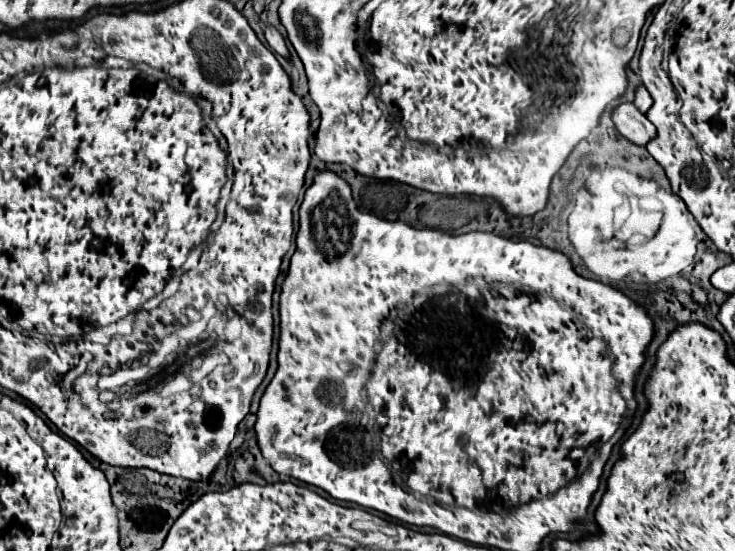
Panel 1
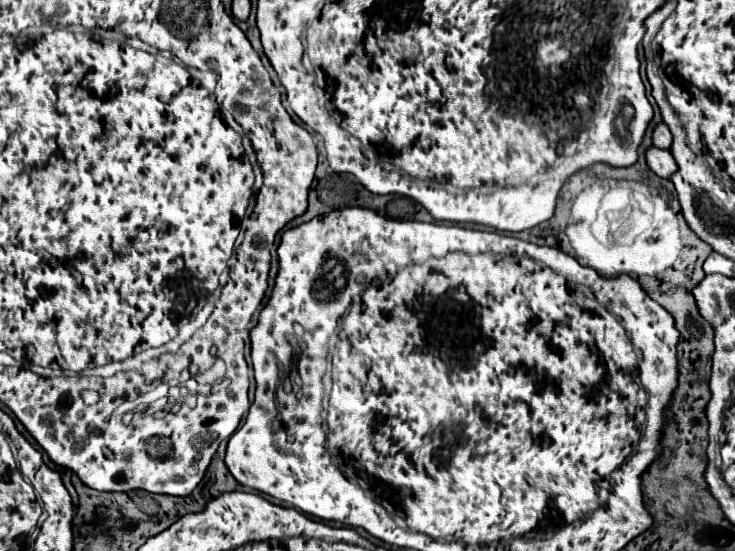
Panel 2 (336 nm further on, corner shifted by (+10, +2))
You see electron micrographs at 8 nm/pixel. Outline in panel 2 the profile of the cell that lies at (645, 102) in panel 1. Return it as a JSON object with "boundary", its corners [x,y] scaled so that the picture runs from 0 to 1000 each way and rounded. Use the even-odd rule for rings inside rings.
{"boundary":[[[897,223],[891,230],[891,238],[888,238],[888,260],[891,260],[891,267],[897,267],[897,270],[913,270],[913,256],[916,256],[913,238],[907,234],[905,223]]]}

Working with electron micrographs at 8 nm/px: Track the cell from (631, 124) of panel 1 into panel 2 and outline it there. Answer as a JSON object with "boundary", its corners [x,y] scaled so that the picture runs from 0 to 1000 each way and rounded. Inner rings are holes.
{"boundary":[[[886,267],[880,274],[880,299],[886,303],[886,310],[902,325],[913,325],[913,318],[921,310],[921,296],[913,281],[913,274],[905,274],[905,270],[894,270],[894,267]]]}

